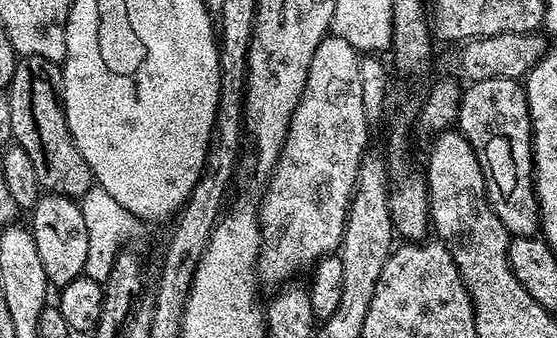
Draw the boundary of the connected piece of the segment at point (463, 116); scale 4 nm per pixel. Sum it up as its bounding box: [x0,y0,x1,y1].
[458,79,539,237]

